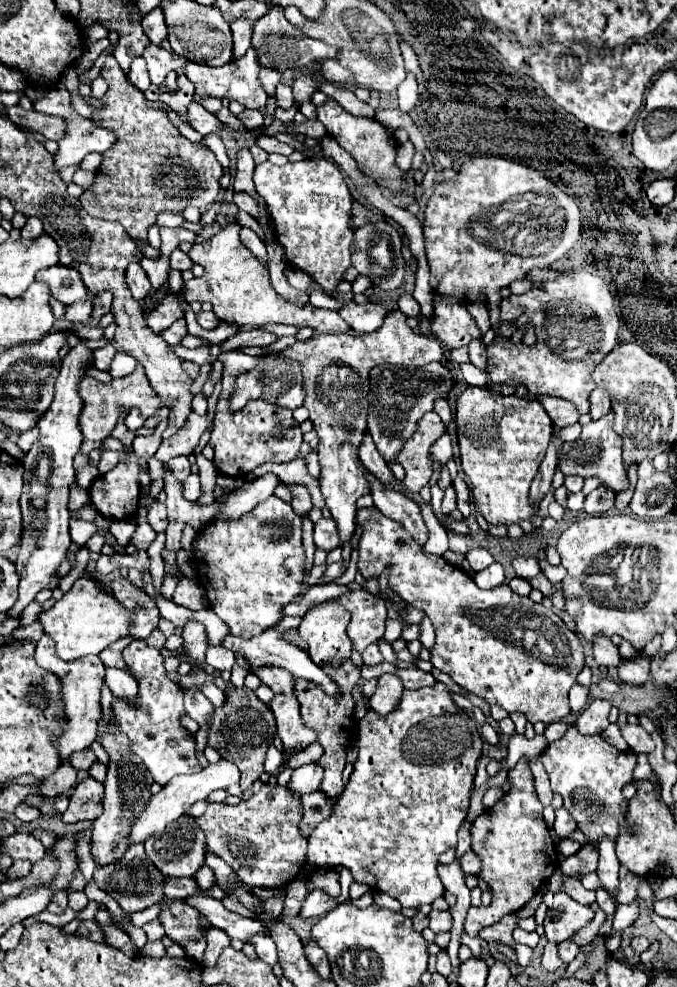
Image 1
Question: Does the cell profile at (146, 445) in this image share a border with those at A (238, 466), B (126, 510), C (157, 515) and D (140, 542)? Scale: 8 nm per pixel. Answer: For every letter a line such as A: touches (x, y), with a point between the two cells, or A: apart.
A: apart
B: touches (138, 455)
C: apart
D: apart

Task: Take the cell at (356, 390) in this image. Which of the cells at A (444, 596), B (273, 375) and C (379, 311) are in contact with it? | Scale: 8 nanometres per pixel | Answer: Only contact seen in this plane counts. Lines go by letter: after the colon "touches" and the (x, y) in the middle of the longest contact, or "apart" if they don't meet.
A: touches (354, 517)
B: touches (300, 373)
C: touches (375, 330)

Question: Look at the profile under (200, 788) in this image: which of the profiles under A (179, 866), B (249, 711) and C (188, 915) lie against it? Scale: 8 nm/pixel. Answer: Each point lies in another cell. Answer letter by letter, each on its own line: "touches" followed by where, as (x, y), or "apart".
A: touches (165, 827)
B: touches (237, 769)
C: apart

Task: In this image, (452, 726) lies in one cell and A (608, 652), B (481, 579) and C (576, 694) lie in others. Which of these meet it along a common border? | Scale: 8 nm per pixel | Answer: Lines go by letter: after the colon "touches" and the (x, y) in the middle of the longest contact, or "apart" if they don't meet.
A: apart
B: apart
C: apart

